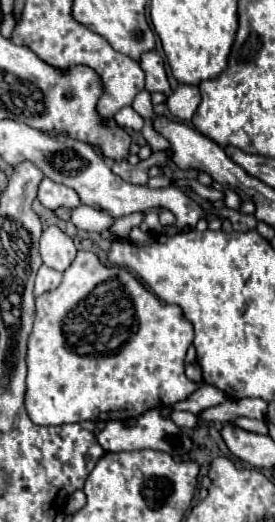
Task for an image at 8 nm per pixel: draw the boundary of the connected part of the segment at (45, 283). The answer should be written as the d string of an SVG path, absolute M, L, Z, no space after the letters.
M42 266L42 268L38 270L38 276L36 276L34 294L36 294L36 296L40 296L40 294L44 294L44 292L48 292L48 290L58 288L60 280L62 280L62 274L60 274L60 272L54 272L52 268Z

